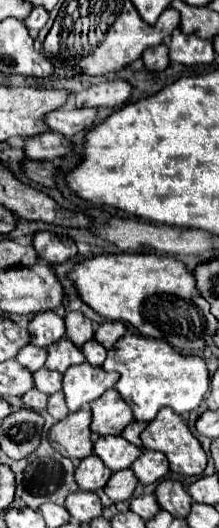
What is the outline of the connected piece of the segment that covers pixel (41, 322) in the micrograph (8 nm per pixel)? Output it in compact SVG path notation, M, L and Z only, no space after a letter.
M54 311L38 313L28 325L32 345L36 345L36 347L48 347L50 343L62 339L64 337L64 329L66 329L64 327L64 319L58 313L54 313Z

